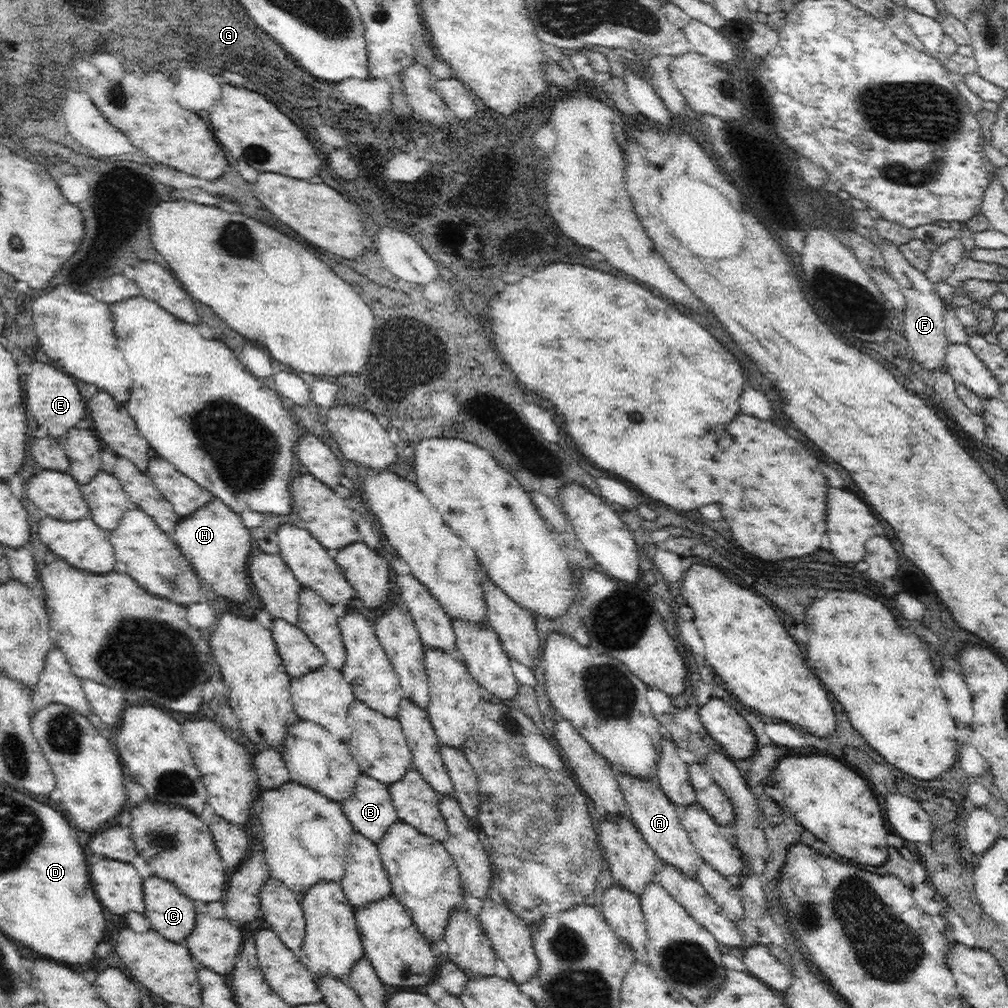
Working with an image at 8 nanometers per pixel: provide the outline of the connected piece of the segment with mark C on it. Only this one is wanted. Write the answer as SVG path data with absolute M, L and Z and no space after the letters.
M158 876L143 879L143 897L145 919L166 941L179 943L193 931L196 906L174 883Z

